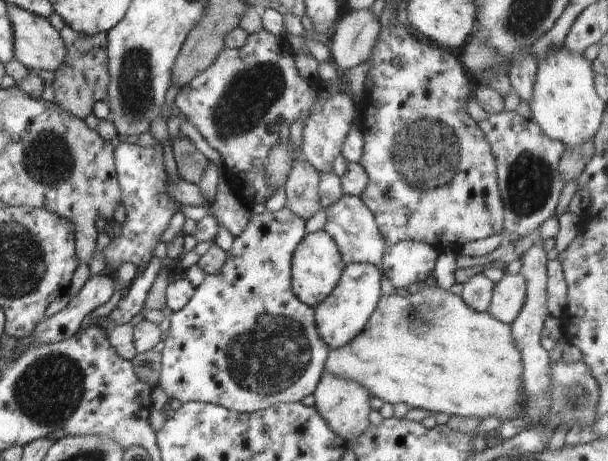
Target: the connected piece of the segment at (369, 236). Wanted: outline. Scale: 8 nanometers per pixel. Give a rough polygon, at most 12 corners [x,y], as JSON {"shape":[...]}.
{"shape":[[342,194],[323,229],[347,263],[381,270],[387,243],[359,196]]}

